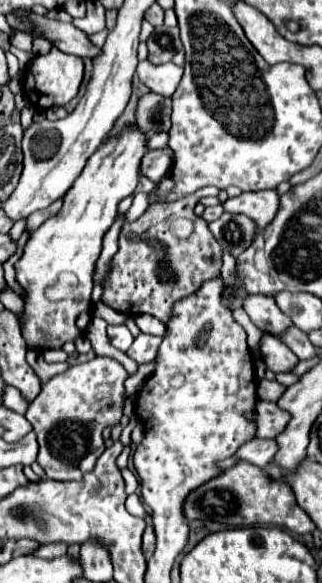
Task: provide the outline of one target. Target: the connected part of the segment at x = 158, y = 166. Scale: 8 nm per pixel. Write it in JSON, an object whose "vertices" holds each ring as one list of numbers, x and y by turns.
{"vertices":[[168,148,146,152,140,164,140,172,156,184,170,174,170,168,172,168,172,150]]}

